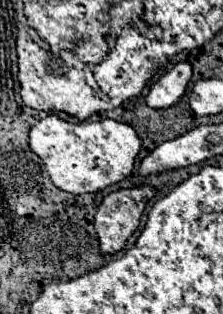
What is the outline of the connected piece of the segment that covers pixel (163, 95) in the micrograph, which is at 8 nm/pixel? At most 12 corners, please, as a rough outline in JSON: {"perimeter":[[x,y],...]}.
{"perimeter":[[188,60],[174,64],[148,92],[152,108],[176,104],[192,78]]}

